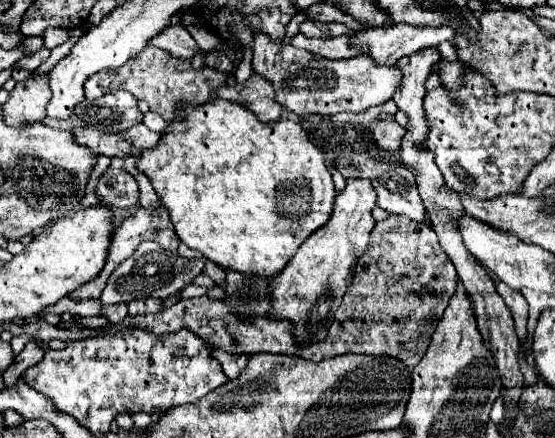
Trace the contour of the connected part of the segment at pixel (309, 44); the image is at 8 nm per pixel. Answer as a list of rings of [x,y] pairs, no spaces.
[[[297,33],[293,39],[291,39],[291,45],[299,47],[299,49],[305,49],[317,57],[323,57],[323,59],[349,59],[349,57],[355,57],[359,53],[363,53],[363,49],[351,49],[347,45],[347,37],[335,37],[335,39],[309,39],[305,37],[303,33]]]

